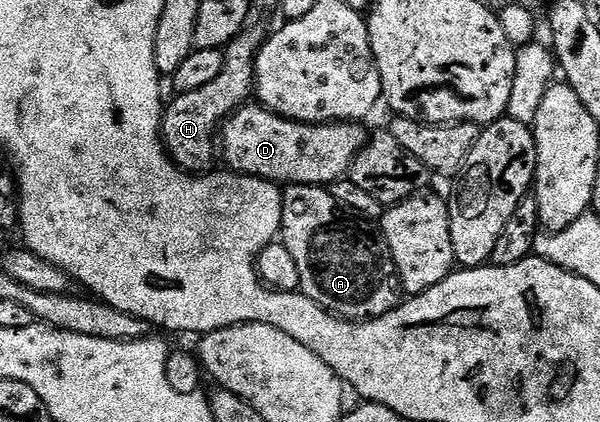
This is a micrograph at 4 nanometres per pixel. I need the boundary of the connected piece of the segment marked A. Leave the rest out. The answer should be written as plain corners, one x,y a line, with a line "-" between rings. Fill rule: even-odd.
286,185
281,202
283,219
279,241
287,247
287,251
291,251
295,267
299,267
300,292
344,321
370,321
373,317
382,317
397,308
403,297
401,280
397,277
389,245
374,222
350,215
339,203
335,203
328,188
319,185

